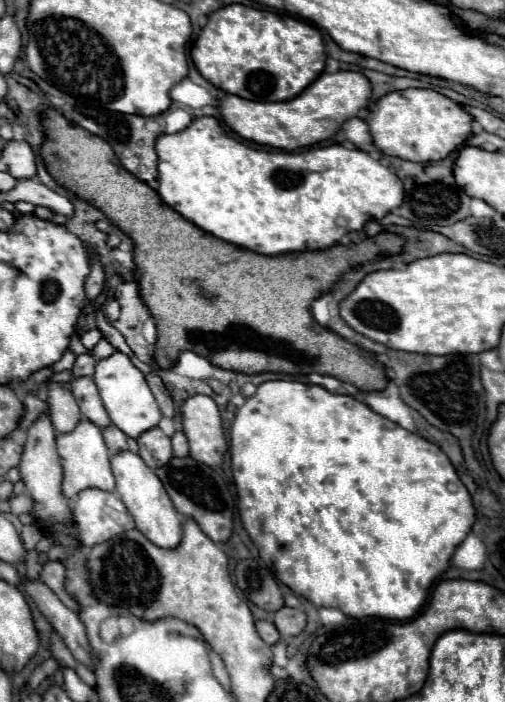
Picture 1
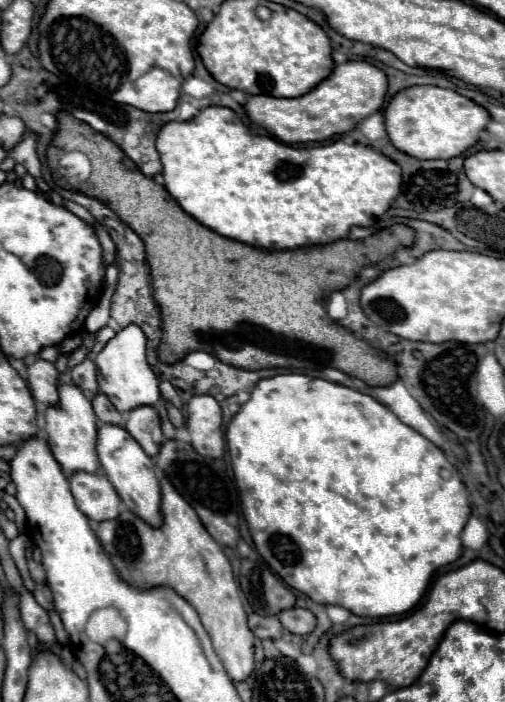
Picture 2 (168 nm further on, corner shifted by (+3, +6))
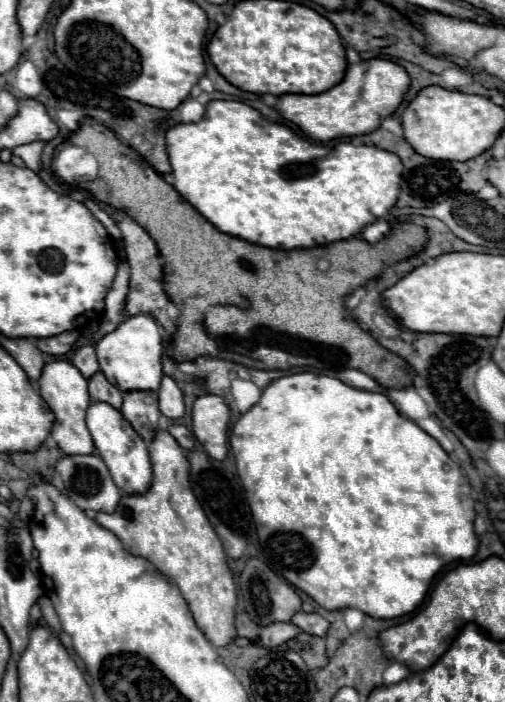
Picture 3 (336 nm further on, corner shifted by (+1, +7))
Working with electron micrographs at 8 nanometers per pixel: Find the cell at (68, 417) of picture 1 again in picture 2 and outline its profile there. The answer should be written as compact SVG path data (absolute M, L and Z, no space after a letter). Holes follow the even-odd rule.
M36 359L28 363L28 385L32 397L48 407L58 405L58 381L60 373L56 367L44 359Z

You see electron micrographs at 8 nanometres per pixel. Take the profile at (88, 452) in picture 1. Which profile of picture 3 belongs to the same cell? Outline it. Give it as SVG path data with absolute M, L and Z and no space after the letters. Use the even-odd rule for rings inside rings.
M52 360L46 362L42 368L42 376L38 378L38 390L40 396L46 400L50 410L56 416L54 428L52 428L52 438L58 442L60 450L64 454L92 454L94 452L94 442L92 436L86 428L86 408L90 404L90 394L88 394L88 382L80 374L80 370L68 362L68 360Z

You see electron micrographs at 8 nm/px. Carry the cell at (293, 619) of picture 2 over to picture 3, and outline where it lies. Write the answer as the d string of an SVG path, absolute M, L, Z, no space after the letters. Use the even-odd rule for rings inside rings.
M296 612L290 622L296 624L296 626L300 626L302 632L312 634L312 636L324 636L326 630L330 628L330 622L324 620L324 618L322 618L320 614L316 614L316 612L310 612L310 614Z

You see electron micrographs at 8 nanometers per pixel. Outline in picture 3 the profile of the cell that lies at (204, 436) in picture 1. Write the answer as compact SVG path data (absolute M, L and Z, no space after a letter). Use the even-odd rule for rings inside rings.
M204 394L196 398L192 406L192 432L214 460L224 460L228 454L228 422L230 422L230 408L224 404L224 398L216 394Z

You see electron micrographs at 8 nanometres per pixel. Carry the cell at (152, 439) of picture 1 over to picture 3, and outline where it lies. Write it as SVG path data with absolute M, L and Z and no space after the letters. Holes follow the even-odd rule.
M130 390L130 392L124 392L122 414L134 426L134 430L146 442L150 442L154 438L154 432L160 428L158 394L152 392L152 390Z

